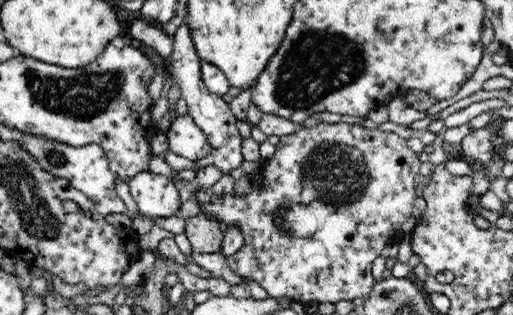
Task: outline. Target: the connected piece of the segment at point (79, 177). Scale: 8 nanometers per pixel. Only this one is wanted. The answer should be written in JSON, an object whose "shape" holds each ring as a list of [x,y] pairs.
{"shape":[[[22,133],[22,140],[16,143],[20,148],[29,152],[46,172],[71,181],[76,190],[80,190],[95,204],[99,213],[104,216],[116,213],[129,214],[126,204],[118,197],[116,189],[114,189],[115,180],[110,168],[111,164],[100,145],[92,143],[74,147],[30,133]]]}

